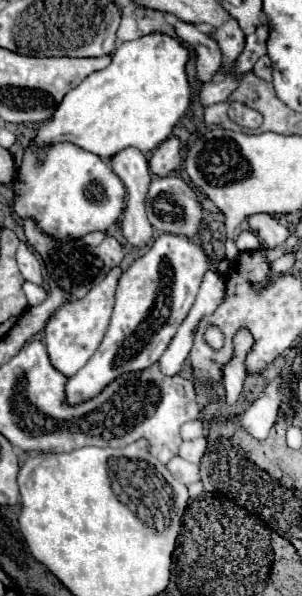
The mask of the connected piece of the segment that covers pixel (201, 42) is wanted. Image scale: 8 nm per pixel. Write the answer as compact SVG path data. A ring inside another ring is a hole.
M176 23L176 33L178 33L178 39L182 39L184 43L192 45L196 49L196 69L198 69L198 79L202 83L210 81L222 67L222 51L218 47L218 43L196 31L190 23Z

